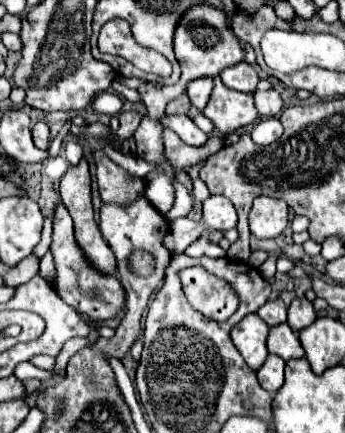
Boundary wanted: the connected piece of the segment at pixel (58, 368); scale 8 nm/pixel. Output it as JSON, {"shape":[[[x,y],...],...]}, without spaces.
{"shape":[[[72,338],[72,340],[68,340],[66,344],[64,344],[64,348],[62,348],[62,352],[58,354],[58,362],[56,362],[56,366],[54,366],[54,374],[60,374],[64,368],[66,368],[66,362],[80,350],[80,348],[84,348],[84,346],[88,346],[90,344],[90,340],[86,340],[86,338]]]}

